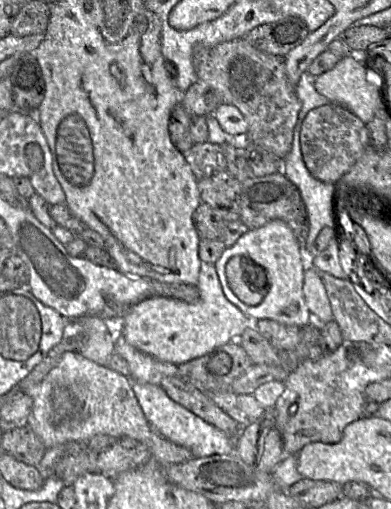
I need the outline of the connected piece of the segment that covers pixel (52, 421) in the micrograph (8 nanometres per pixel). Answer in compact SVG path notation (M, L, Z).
M67 351L39 383L24 391L33 399L27 425L47 449L67 443L84 443L95 435L106 434L118 439L129 437L146 444L152 453L152 461L159 464L178 464L193 459L189 449L153 430L135 396L132 382L130 377L95 363L78 351Z

